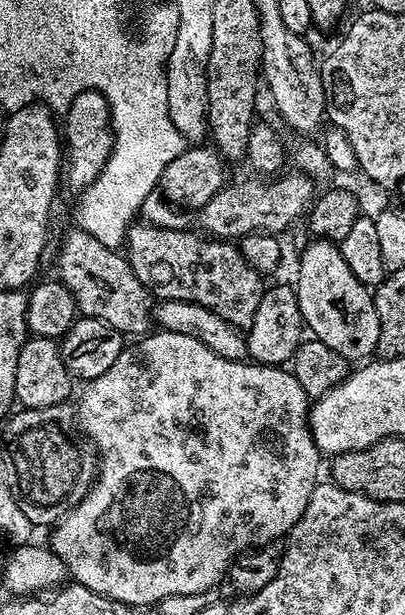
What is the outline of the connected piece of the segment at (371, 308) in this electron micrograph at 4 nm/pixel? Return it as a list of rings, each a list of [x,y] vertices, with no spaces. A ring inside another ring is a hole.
[[[321,238],[310,243],[314,244],[308,245],[298,260],[296,283],[298,305],[305,327],[314,331],[311,332],[313,339],[324,342],[324,346],[332,346],[332,350],[348,362],[362,362],[373,357],[378,347],[380,322],[371,289],[362,284],[356,274],[352,274],[337,243]]]

